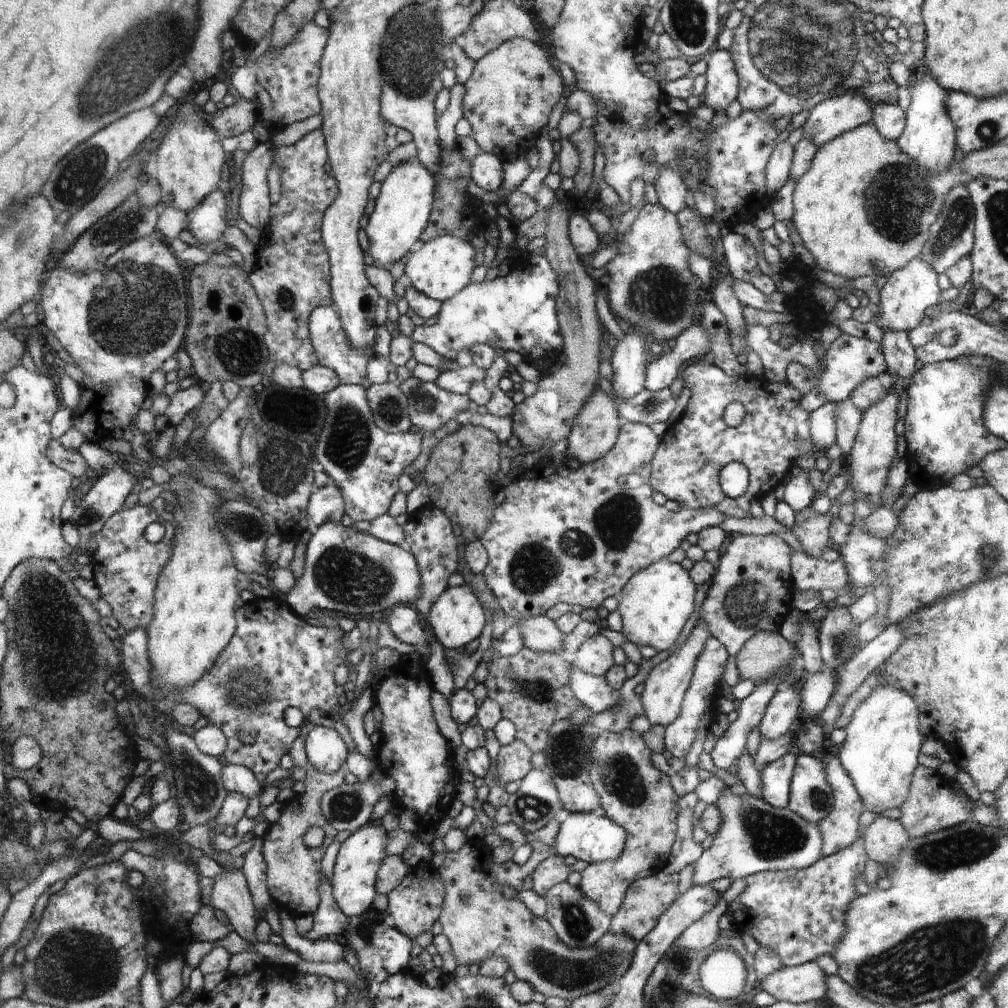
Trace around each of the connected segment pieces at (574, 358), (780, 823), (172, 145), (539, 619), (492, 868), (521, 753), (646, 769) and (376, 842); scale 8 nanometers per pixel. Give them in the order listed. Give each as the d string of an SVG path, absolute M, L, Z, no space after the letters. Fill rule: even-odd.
M557 198L553 208L549 210L549 218L547 218L545 256L551 260L551 264L555 268L555 274L559 276L557 310L559 310L559 328L561 328L563 342L565 342L563 344L565 364L561 364L559 372L555 372L553 376L543 378L539 382L539 390L531 398L525 398L515 408L515 414L513 414L513 436L523 444L525 450L537 450L547 440L553 442L553 444L557 444L561 440L567 440L567 436L571 436L571 428L573 428L575 416L579 416L579 412L583 410L583 404L587 404L587 400L591 398L591 394L597 388L597 378L601 378L601 376L597 376L597 364L599 364L599 360L597 360L599 352L597 350L599 350L599 344L601 344L601 328L599 328L599 320L597 320L597 314L595 314L595 294L597 294L599 286L597 286L597 282L593 282L589 278L587 266L583 266L579 254L573 250L573 246L569 242L569 218L571 218L571 212L567 212L563 198Z
M725 788L713 806L721 816L721 826L711 846L695 862L695 886L707 886L721 878L731 878L735 882L761 872L811 868L815 860L823 858L823 838L817 826L809 826L803 818L791 814L789 810L771 808L761 796L751 796L747 792L735 796L729 788Z
M189 98L189 102L185 102L185 104L183 102L185 100L179 102L181 106L177 104L173 122L165 130L165 134L159 142L159 148L155 150L155 156L157 156L157 178L163 188L163 204L183 210L187 214L187 210L195 208L197 204L203 204L203 200L207 200L207 196L211 196L211 192L215 192L217 184L223 184L221 168L223 168L227 156L225 156L225 148L223 148L223 138L219 138L219 130L213 128L213 122L203 112L203 108L197 106L195 102L191 104L191 98Z
M533 616L531 620L519 622L525 638L525 646L537 654L559 654L565 650L565 636L557 622L547 616Z
M467 840L463 850L447 854L447 860L439 868L439 874L443 874L443 882L447 886L447 900L443 904L443 916L439 924L441 934L453 946L457 964L481 966L489 958L503 958L517 980L529 982L535 992L545 998L551 996L565 1002L603 992L607 986L619 986L619 980L627 976L631 968L631 960L635 960L635 948L639 948L639 940L605 932L593 946L571 950L559 942L559 934L551 922L531 914L523 902L503 898L501 884L521 892L525 876L533 876L537 866L553 856L553 850L543 842L535 842L531 846L533 856L525 866L517 866L515 862L495 866L493 850L483 840Z
M515 740L509 746L501 746L497 756L497 772L501 786L517 780L523 782L523 778L527 778L529 772L533 770L531 756L533 752L521 740Z
M631 730L623 734L601 732L595 740L593 752L595 766L591 768L591 786L595 786L605 818L611 818L627 832L627 844L619 860L589 864L581 872L579 890L591 898L611 918L623 906L631 882L661 872L667 866L669 846L675 838L675 794L667 782L667 774L661 774L653 764L653 754L643 744L643 736Z
M369 822L355 834L351 834L337 856L335 872L331 878L333 892L335 892L335 902L339 910L349 918L349 916L359 916L367 908L375 906L375 898L379 896L377 884L379 884L379 870L383 868L383 862L389 858L387 856L387 844L389 844L389 834L379 822Z

